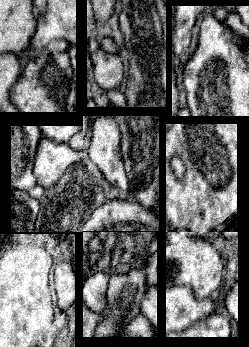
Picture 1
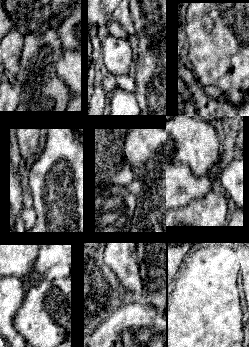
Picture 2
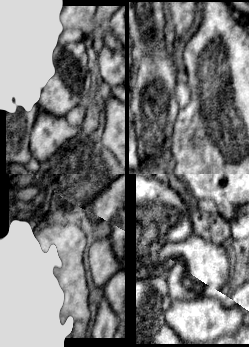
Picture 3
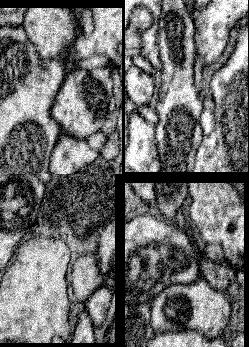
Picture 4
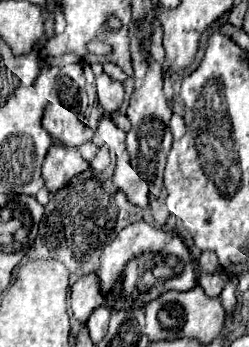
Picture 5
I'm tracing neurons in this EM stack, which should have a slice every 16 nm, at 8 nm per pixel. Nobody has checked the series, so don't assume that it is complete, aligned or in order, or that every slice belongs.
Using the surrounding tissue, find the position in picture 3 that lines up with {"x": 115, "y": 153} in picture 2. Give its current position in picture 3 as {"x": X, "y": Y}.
{"x": 13, "y": 132}

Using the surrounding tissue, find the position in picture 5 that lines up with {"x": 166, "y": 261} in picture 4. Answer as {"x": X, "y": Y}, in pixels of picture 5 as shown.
{"x": 161, "y": 267}

